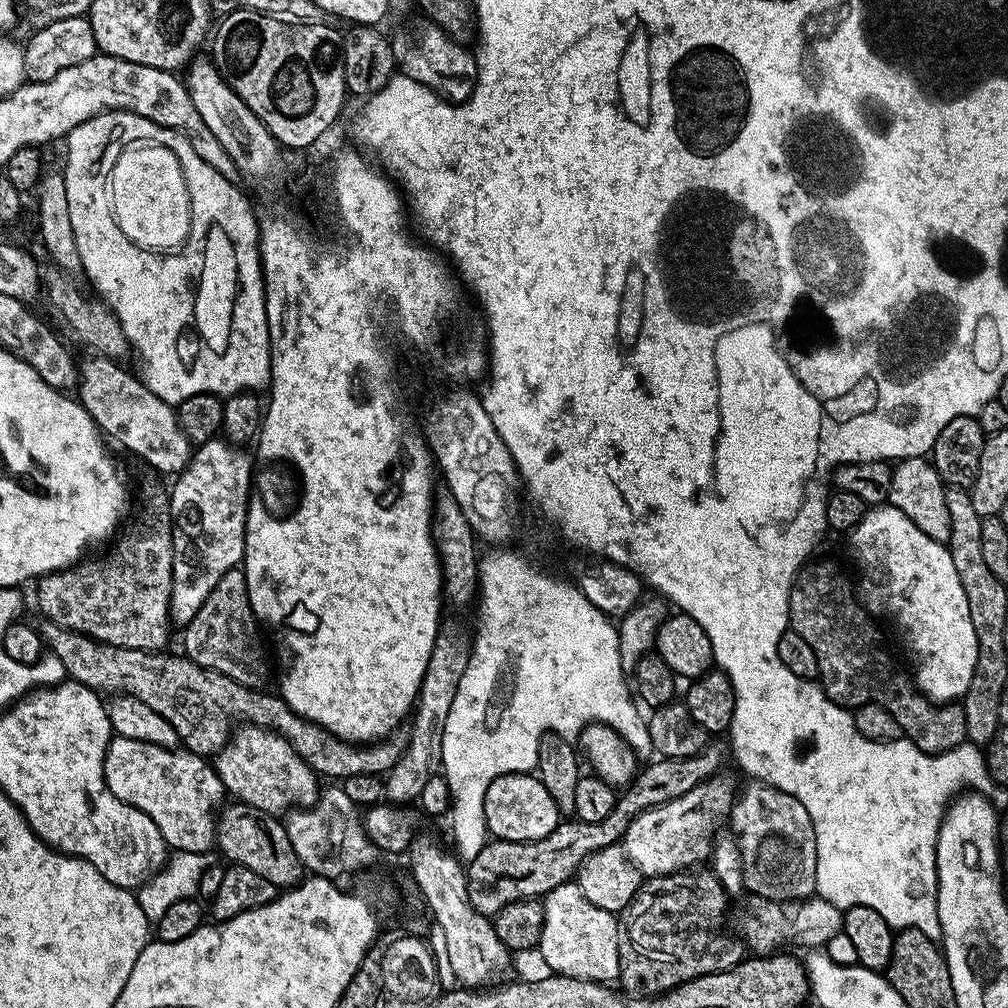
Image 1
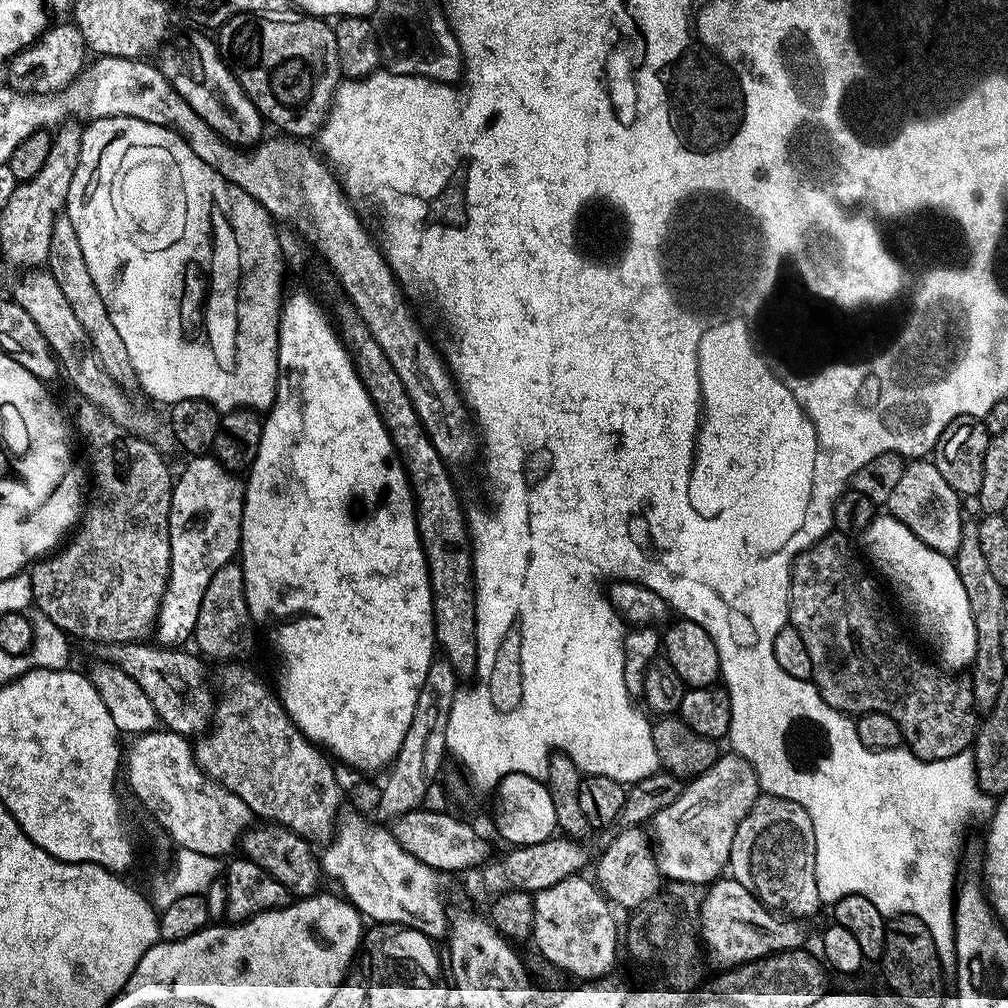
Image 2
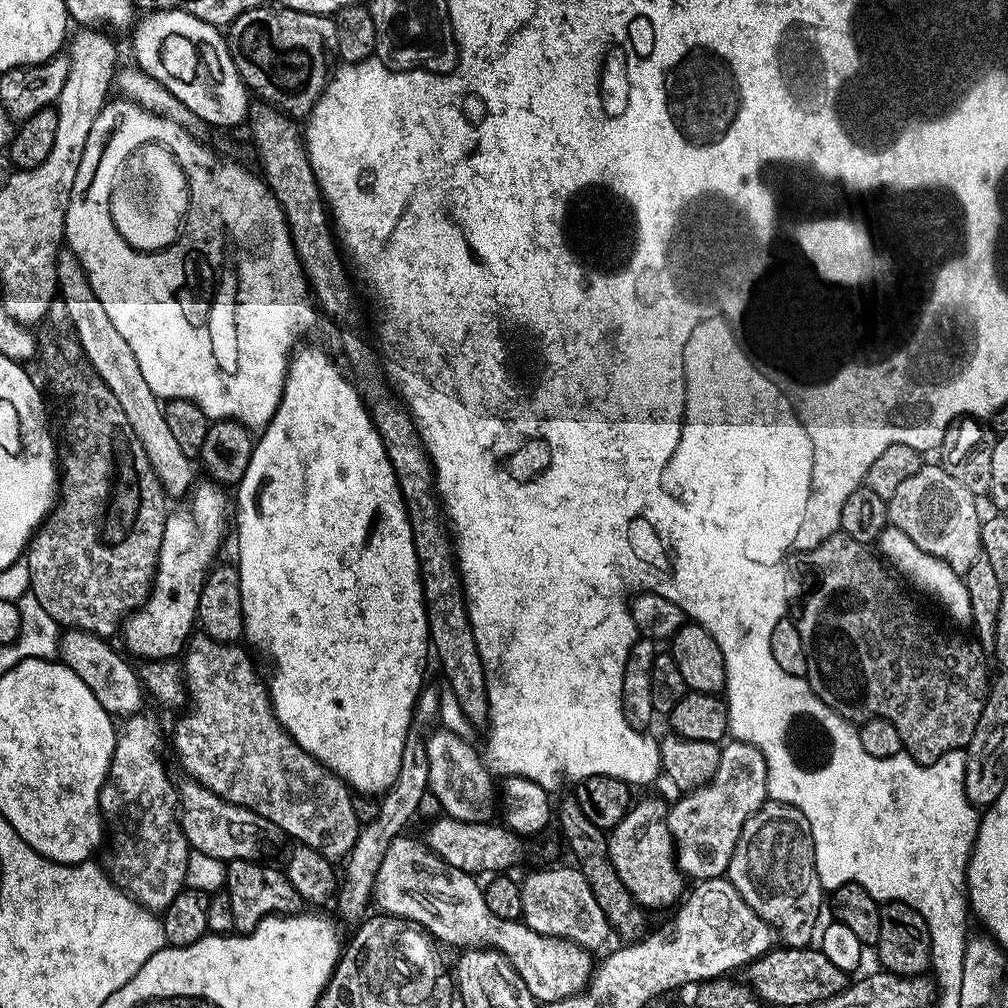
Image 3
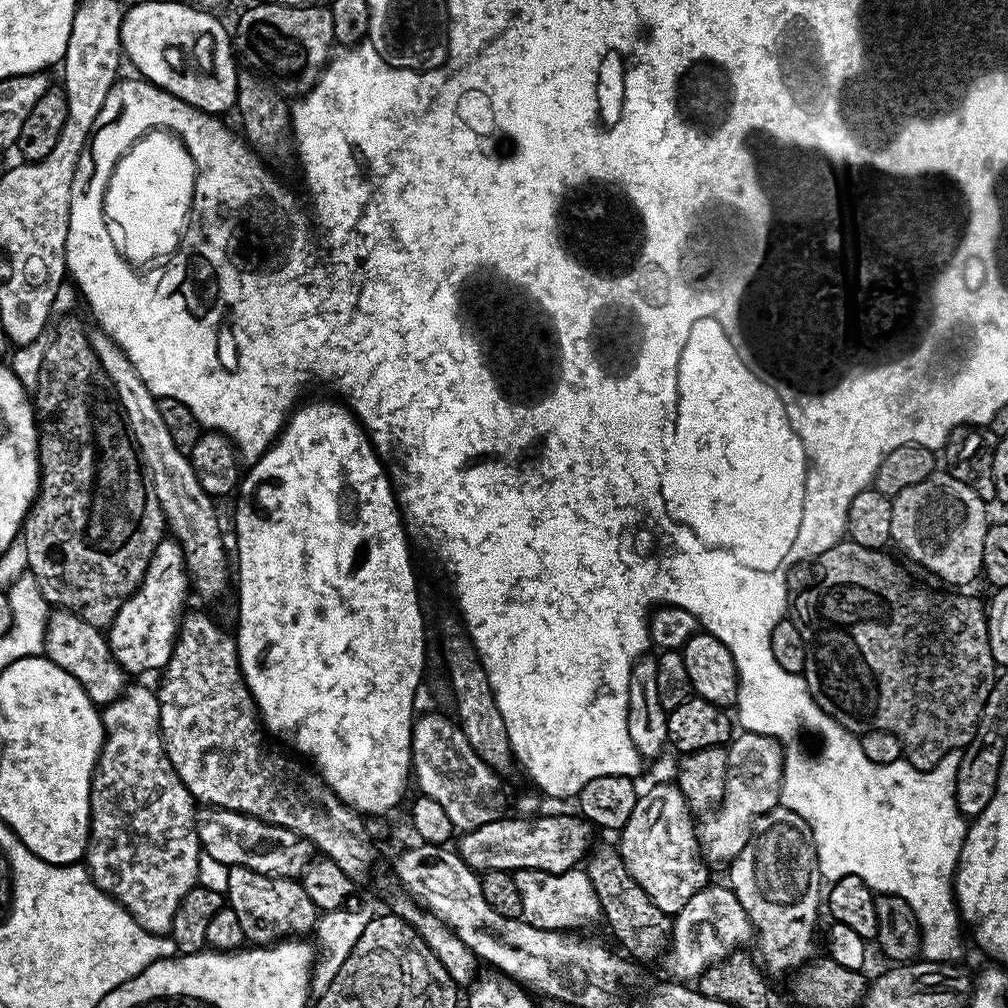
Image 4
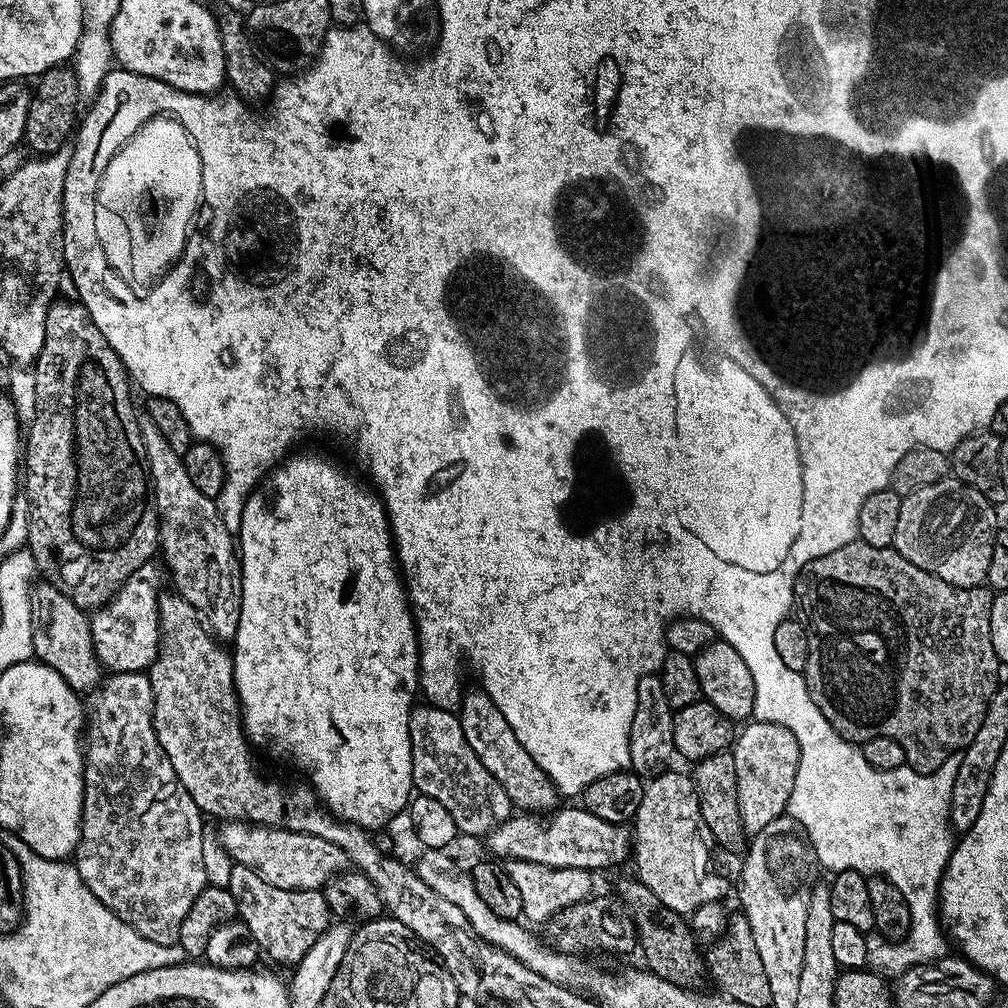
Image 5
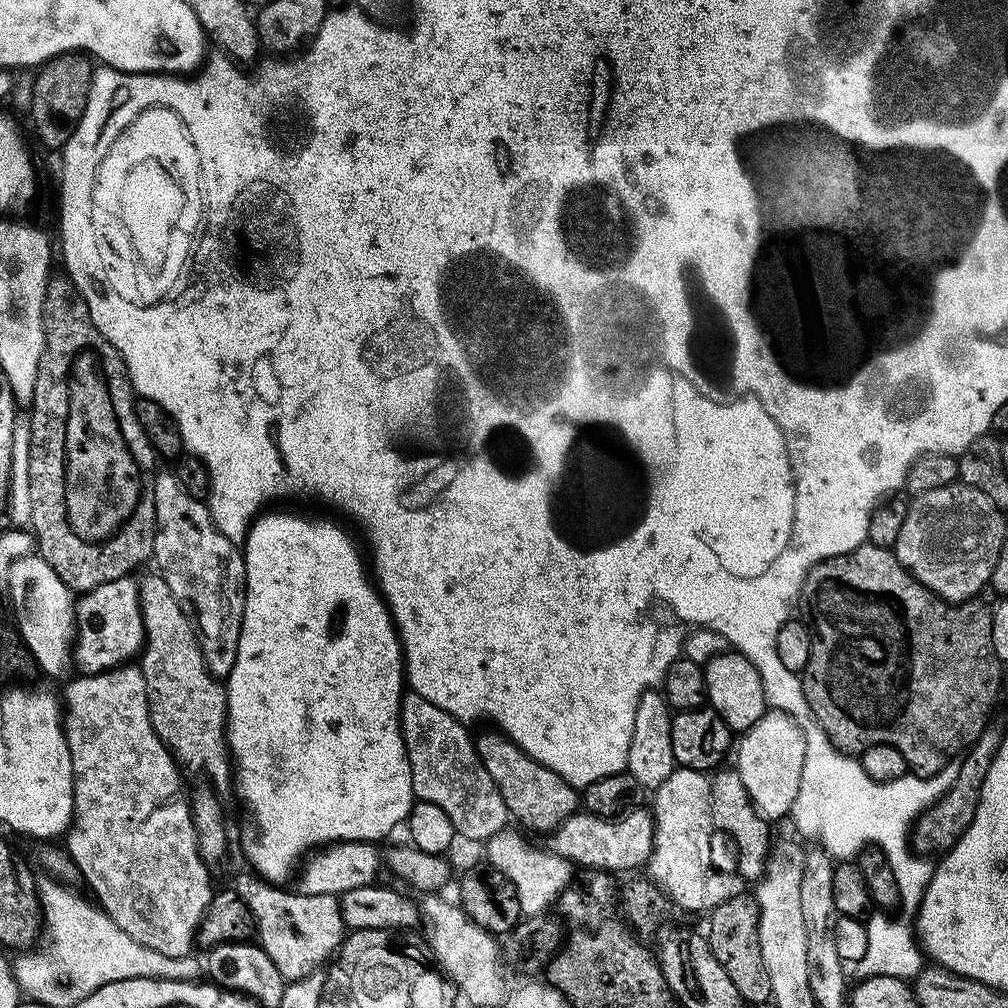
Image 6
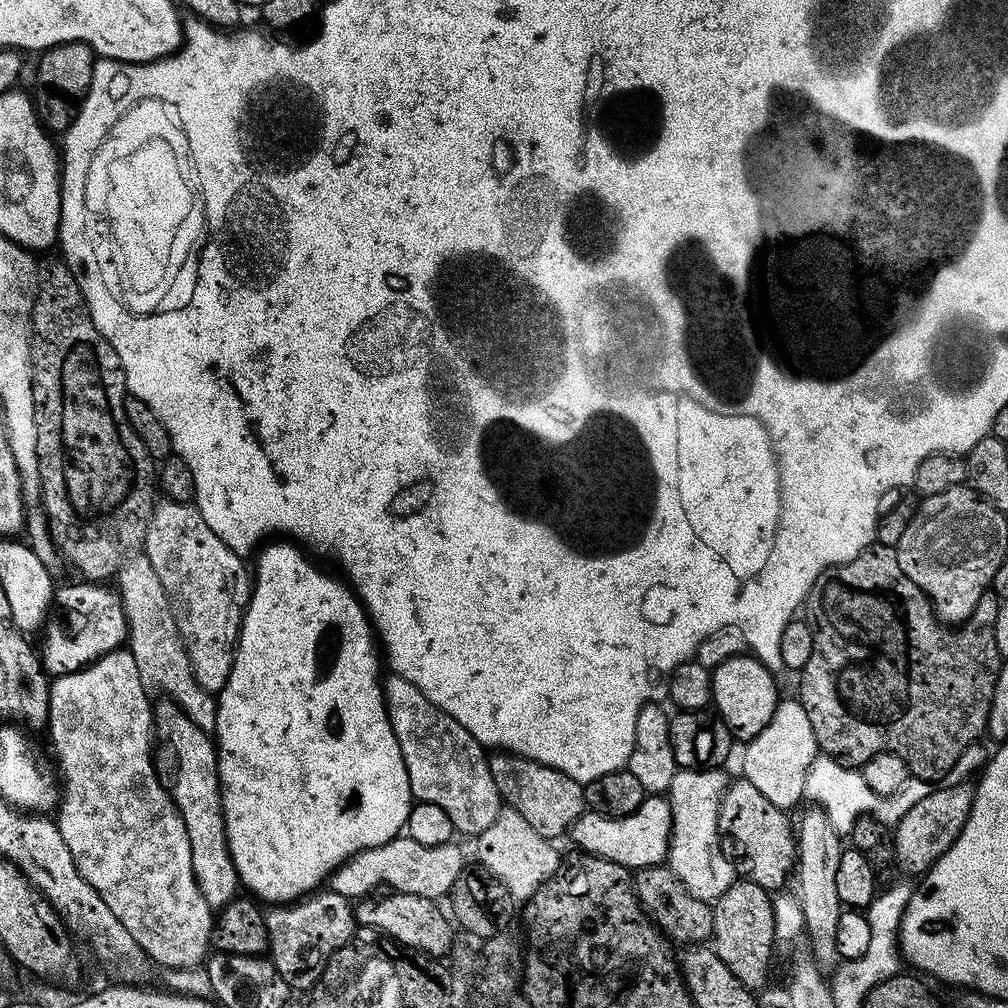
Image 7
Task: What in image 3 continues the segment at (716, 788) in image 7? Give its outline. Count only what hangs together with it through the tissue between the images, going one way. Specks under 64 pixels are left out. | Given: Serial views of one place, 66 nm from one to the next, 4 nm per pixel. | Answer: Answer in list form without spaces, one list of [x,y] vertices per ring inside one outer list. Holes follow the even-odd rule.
[[[639,799],[607,837],[610,862],[618,878],[644,910],[671,909],[686,892],[686,877],[676,864],[676,845],[668,828],[668,809],[669,805],[660,800]]]

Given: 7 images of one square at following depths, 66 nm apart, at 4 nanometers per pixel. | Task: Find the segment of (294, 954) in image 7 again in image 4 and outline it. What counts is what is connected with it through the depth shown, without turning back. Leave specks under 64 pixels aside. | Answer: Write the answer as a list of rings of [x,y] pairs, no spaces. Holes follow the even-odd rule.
[[[240,865],[229,867],[228,872],[226,904],[238,914],[238,922],[249,941],[264,946],[285,934],[308,934],[315,929],[318,910],[299,879],[273,878]]]

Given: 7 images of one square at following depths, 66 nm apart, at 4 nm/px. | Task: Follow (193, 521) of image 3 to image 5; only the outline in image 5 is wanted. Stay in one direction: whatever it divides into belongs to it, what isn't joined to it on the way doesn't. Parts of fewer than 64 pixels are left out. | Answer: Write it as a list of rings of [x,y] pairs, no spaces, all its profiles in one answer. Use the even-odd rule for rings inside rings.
[[[149,562],[133,567],[125,575],[123,584],[107,604],[91,613],[92,645],[100,660],[101,669],[109,673],[142,672],[148,667],[160,649],[160,619],[158,602],[162,591],[156,577],[155,563]]]

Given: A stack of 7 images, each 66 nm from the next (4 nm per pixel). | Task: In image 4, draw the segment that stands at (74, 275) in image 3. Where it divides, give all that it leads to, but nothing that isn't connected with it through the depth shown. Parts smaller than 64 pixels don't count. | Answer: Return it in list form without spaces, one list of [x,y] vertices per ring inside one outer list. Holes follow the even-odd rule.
[[[107,334],[95,337],[94,347],[107,381],[112,382],[112,388],[120,399],[120,408],[124,411],[122,419],[128,425],[140,452],[140,459],[149,477],[150,491],[158,498],[165,525],[183,551],[191,585],[195,591],[197,588],[200,595],[214,598],[226,584],[230,564],[224,561],[224,540],[213,497],[199,485],[191,459],[178,450],[178,446],[174,446],[174,438],[170,438],[170,433],[162,423],[162,414],[158,414],[157,397],[152,395],[146,382],[142,382],[136,373],[136,365],[128,359],[124,349]]]

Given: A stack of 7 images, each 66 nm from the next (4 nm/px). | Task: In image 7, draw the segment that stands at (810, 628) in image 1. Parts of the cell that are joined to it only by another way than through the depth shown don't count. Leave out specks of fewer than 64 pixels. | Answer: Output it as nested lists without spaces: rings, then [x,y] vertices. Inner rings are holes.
[[[876,546],[871,550],[861,552],[858,558],[840,564],[837,568],[825,568],[823,574],[816,579],[814,586],[808,592],[806,612],[808,608],[809,614],[807,613],[807,615],[810,617],[814,634],[814,651],[811,652],[810,659],[806,661],[806,666],[798,673],[798,679],[800,679],[798,699],[800,705],[806,710],[806,718],[810,718],[810,726],[814,726],[817,749],[821,753],[833,756],[841,764],[849,766],[863,766],[866,762],[870,762],[870,758],[874,758],[878,754],[893,752],[898,754],[898,758],[902,758],[902,762],[906,762],[909,773],[915,779],[929,782],[943,781],[945,779],[943,776],[955,766],[956,759],[980,735],[983,737],[988,727],[990,706],[994,702],[994,690],[998,686],[1002,663],[998,645],[994,643],[994,622],[998,618],[1001,603],[1002,601],[995,592],[986,591],[982,594],[976,609],[970,614],[970,618],[963,624],[951,628],[945,626],[937,616],[936,609],[928,600],[928,595],[922,590],[918,590],[918,586],[914,586],[914,582],[910,582],[910,578],[906,578],[906,574],[902,574],[902,566],[898,566],[898,558],[891,547]]]

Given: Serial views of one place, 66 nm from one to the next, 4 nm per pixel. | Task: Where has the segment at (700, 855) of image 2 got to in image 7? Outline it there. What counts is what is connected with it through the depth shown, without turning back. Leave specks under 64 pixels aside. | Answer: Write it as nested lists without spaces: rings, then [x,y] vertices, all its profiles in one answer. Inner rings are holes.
[[[781,699],[774,710],[774,718],[762,730],[762,734],[747,741],[744,752],[743,779],[748,780],[774,806],[792,810],[799,800],[805,799],[804,787],[810,766],[816,761],[818,749],[814,738],[814,726],[806,718],[806,710],[799,699]]]

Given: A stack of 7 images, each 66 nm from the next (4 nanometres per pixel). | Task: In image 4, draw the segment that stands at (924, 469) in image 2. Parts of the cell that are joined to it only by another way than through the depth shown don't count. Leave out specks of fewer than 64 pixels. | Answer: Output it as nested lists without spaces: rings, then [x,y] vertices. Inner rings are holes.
[[[937,470],[929,474],[926,478],[922,478],[922,482],[914,482],[912,486],[906,486],[898,495],[891,497],[892,509],[890,510],[890,534],[892,535],[891,543],[897,544],[914,563],[920,568],[925,568],[928,572],[933,572],[940,580],[945,580],[948,584],[968,584],[975,576],[979,577],[982,572],[982,545],[986,542],[986,530],[990,523],[988,517],[988,508],[985,497],[974,494],[974,490],[970,490],[970,486],[966,486],[966,482],[958,482],[958,478],[954,478],[947,470]]]

